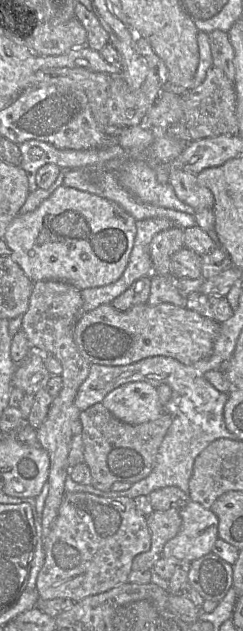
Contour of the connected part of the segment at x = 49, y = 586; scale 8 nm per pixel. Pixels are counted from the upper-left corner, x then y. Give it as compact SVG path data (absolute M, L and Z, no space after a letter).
M86 492L66 493L43 547L45 561L36 581L40 598L69 598L78 602L128 582L128 576L133 570L133 559L151 547L151 533L146 524L146 516L137 510L134 500L129 497L103 498Z

